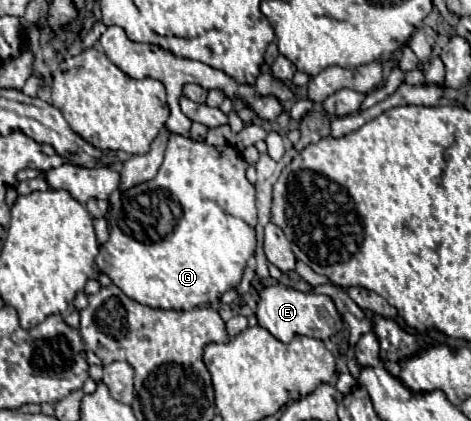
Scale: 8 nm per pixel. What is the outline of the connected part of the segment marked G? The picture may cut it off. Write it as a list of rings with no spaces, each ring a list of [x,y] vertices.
[[[170,135],[164,163],[152,181],[122,193],[124,215],[110,227],[108,241],[100,247],[96,265],[130,299],[154,307],[188,311],[218,301],[242,279],[246,261],[256,249],[256,189],[246,179],[248,163],[232,147],[212,147],[182,135]]]

